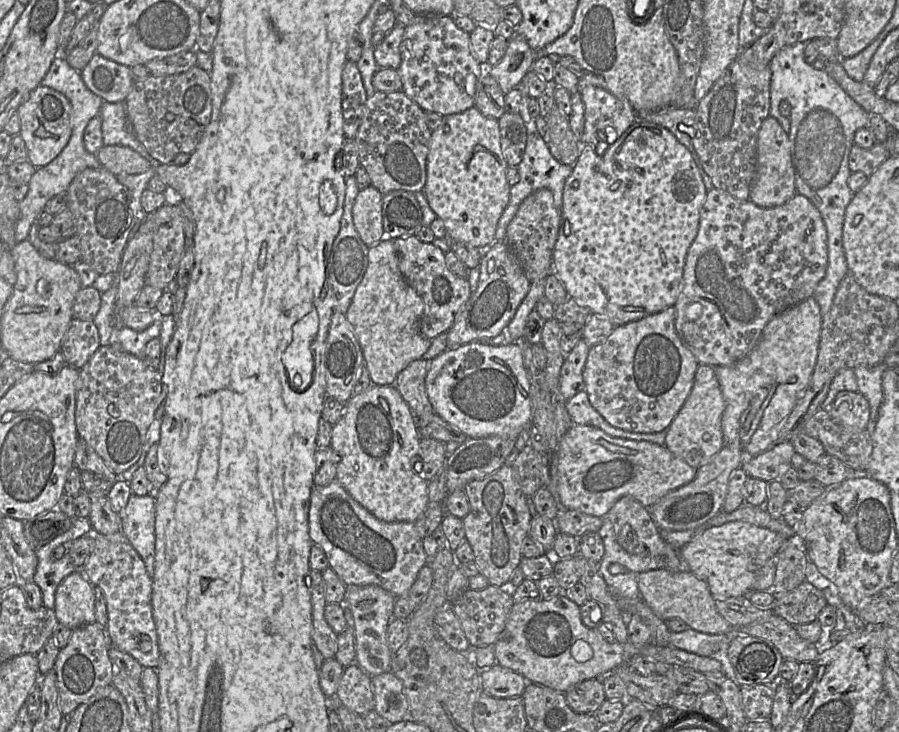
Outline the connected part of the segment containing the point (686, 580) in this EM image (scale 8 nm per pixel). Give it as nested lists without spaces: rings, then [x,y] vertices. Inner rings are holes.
[[[655,569],[638,575],[640,596],[662,620],[680,619],[687,626],[706,634],[734,634],[734,628],[720,615],[705,581],[690,571]]]

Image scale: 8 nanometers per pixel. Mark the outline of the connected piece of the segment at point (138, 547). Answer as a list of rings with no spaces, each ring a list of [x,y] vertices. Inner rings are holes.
[[[131,493],[119,516],[123,535],[139,554],[152,578],[155,562],[155,499],[149,494]]]

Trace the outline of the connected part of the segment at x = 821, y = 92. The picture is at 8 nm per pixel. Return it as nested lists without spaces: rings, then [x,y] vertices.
[[[797,42],[780,49],[770,61],[770,116],[778,119],[777,106],[781,101],[787,100],[791,105],[790,112],[790,154],[795,174],[795,186],[798,194],[807,197],[819,210],[827,231],[828,264],[824,277],[817,284],[813,297],[819,304],[822,317],[826,316],[832,306],[838,286],[849,272],[843,248],[843,225],[845,211],[851,202],[854,193],[848,187],[849,154],[854,144],[856,131],[869,127],[869,114],[856,103],[840,85],[825,71],[816,70],[806,63],[804,50],[807,42]]]

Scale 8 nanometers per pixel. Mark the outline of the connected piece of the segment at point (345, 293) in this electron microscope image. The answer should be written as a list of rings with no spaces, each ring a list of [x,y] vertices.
[[[356,176],[347,177],[344,212],[341,219],[340,230],[333,242],[328,257],[328,274],[334,298],[334,312],[340,312],[342,314],[346,314],[355,291],[362,281],[368,266],[369,247],[361,240],[352,218],[352,208],[359,191]]]

